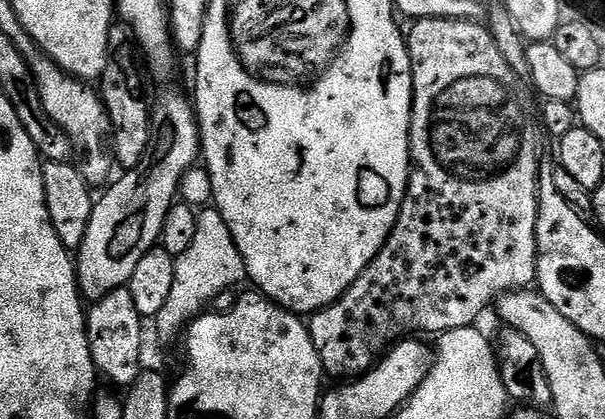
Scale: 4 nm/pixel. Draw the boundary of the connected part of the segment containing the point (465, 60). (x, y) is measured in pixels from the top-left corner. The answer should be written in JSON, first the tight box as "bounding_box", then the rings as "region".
{"bounding_box":[308,19,540,379],"region":[[[424,19],[423,21],[413,22],[409,26],[408,36],[406,37],[406,46],[410,52],[410,62],[412,63],[412,79],[414,80],[414,106],[410,112],[410,159],[413,168],[410,170],[410,183],[406,190],[406,197],[402,200],[402,210],[398,212],[398,221],[394,225],[390,238],[386,240],[386,246],[374,257],[374,262],[368,266],[366,270],[356,279],[356,283],[352,287],[348,287],[348,291],[335,305],[330,305],[326,309],[320,310],[309,318],[308,324],[310,334],[312,335],[312,343],[316,343],[316,351],[322,360],[322,371],[327,378],[342,377],[338,379],[357,379],[363,373],[367,373],[369,369],[374,368],[379,361],[382,360],[384,354],[399,341],[413,338],[415,335],[426,335],[422,333],[434,333],[433,335],[441,335],[448,331],[456,331],[457,329],[468,329],[475,324],[474,321],[486,308],[493,306],[499,297],[503,297],[506,293],[515,293],[518,289],[530,289],[538,279],[538,248],[536,247],[536,215],[538,214],[538,162],[540,154],[538,154],[538,133],[540,137],[540,117],[536,112],[536,105],[530,102],[531,94],[529,92],[522,93],[523,82],[512,71],[512,67],[508,67],[504,55],[500,55],[500,47],[496,47],[496,43],[492,39],[489,28],[485,24],[477,21],[449,21],[448,19]]]}

